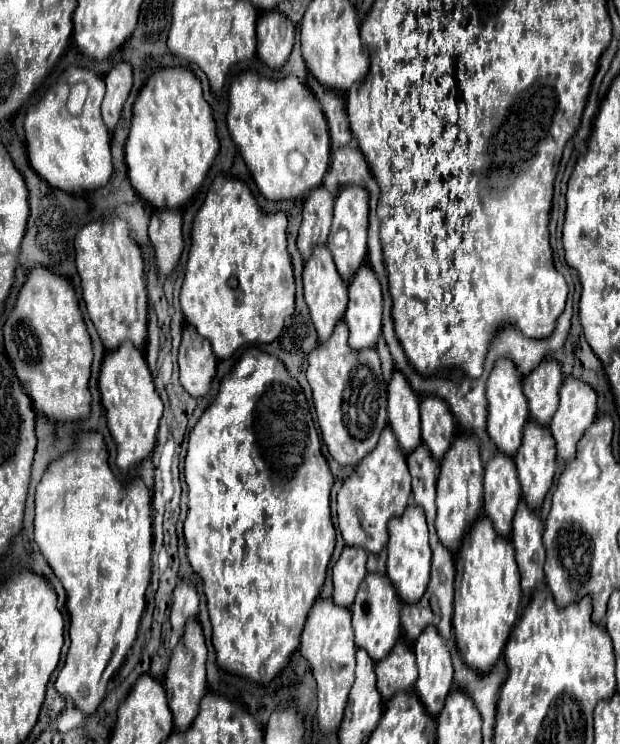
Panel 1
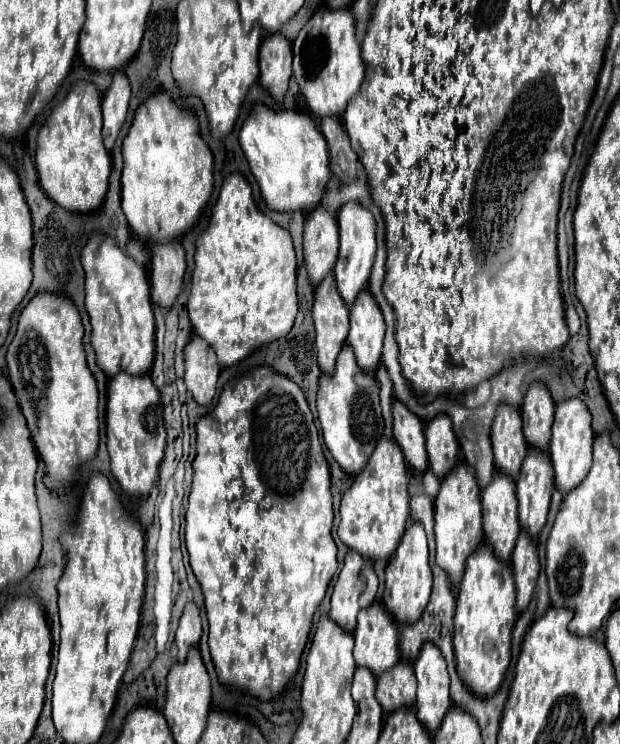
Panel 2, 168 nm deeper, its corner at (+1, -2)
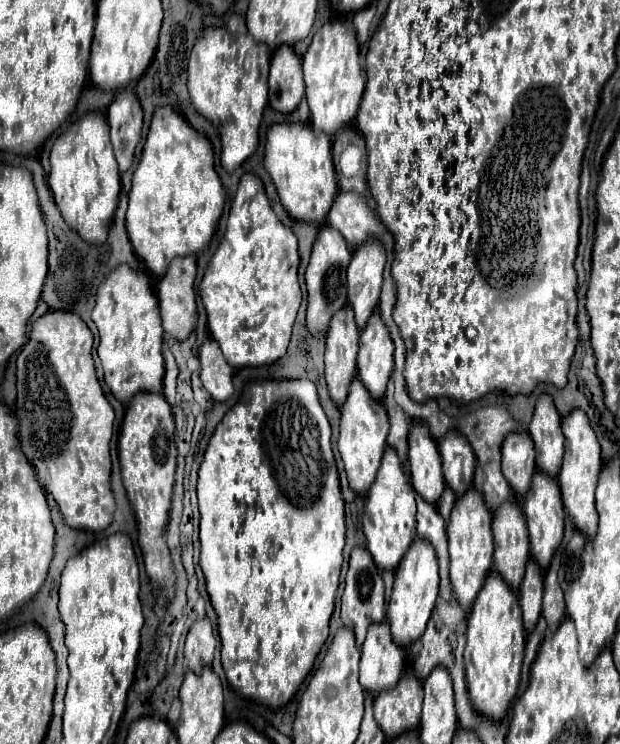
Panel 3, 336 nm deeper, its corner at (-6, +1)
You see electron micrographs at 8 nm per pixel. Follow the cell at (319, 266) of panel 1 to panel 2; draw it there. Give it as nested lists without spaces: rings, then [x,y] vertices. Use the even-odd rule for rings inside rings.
[[[328,276],[314,292],[314,324],[316,324],[316,348],[322,374],[334,374],[334,364],[340,348],[348,336],[348,308],[336,288],[332,276]]]

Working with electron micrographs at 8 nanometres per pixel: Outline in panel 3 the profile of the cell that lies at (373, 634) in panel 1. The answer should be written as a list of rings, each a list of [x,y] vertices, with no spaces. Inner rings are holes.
[[[371,623],[367,629],[367,639],[361,647],[361,685],[377,695],[381,689],[393,687],[405,671],[405,651],[393,641],[391,629],[387,623]]]

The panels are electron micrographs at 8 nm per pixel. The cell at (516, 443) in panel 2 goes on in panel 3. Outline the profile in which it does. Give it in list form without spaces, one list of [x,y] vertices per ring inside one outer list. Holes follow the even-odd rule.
[[[519,431],[509,433],[503,441],[501,453],[503,453],[501,461],[503,475],[509,487],[515,491],[515,495],[523,497],[529,489],[531,475],[535,473],[535,449],[531,437]]]

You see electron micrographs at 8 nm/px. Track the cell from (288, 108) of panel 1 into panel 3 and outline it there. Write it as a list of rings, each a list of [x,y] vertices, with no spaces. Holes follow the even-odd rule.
[[[273,123],[265,137],[263,165],[279,193],[281,205],[293,219],[325,223],[331,203],[337,193],[337,177],[331,157],[331,137],[315,133],[309,125]]]

